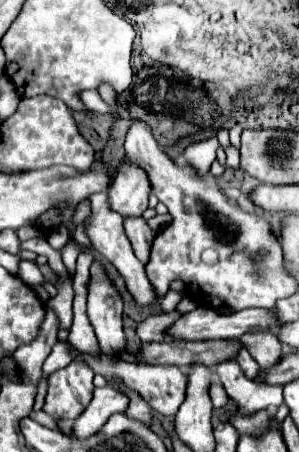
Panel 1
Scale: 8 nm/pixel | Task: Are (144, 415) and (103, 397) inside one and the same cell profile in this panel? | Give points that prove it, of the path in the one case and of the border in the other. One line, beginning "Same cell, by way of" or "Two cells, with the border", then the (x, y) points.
Two cells, with the border (118, 388), (119, 391), (124, 392), (124, 394), (127, 394), (130, 397), (129, 406), (125, 412)

